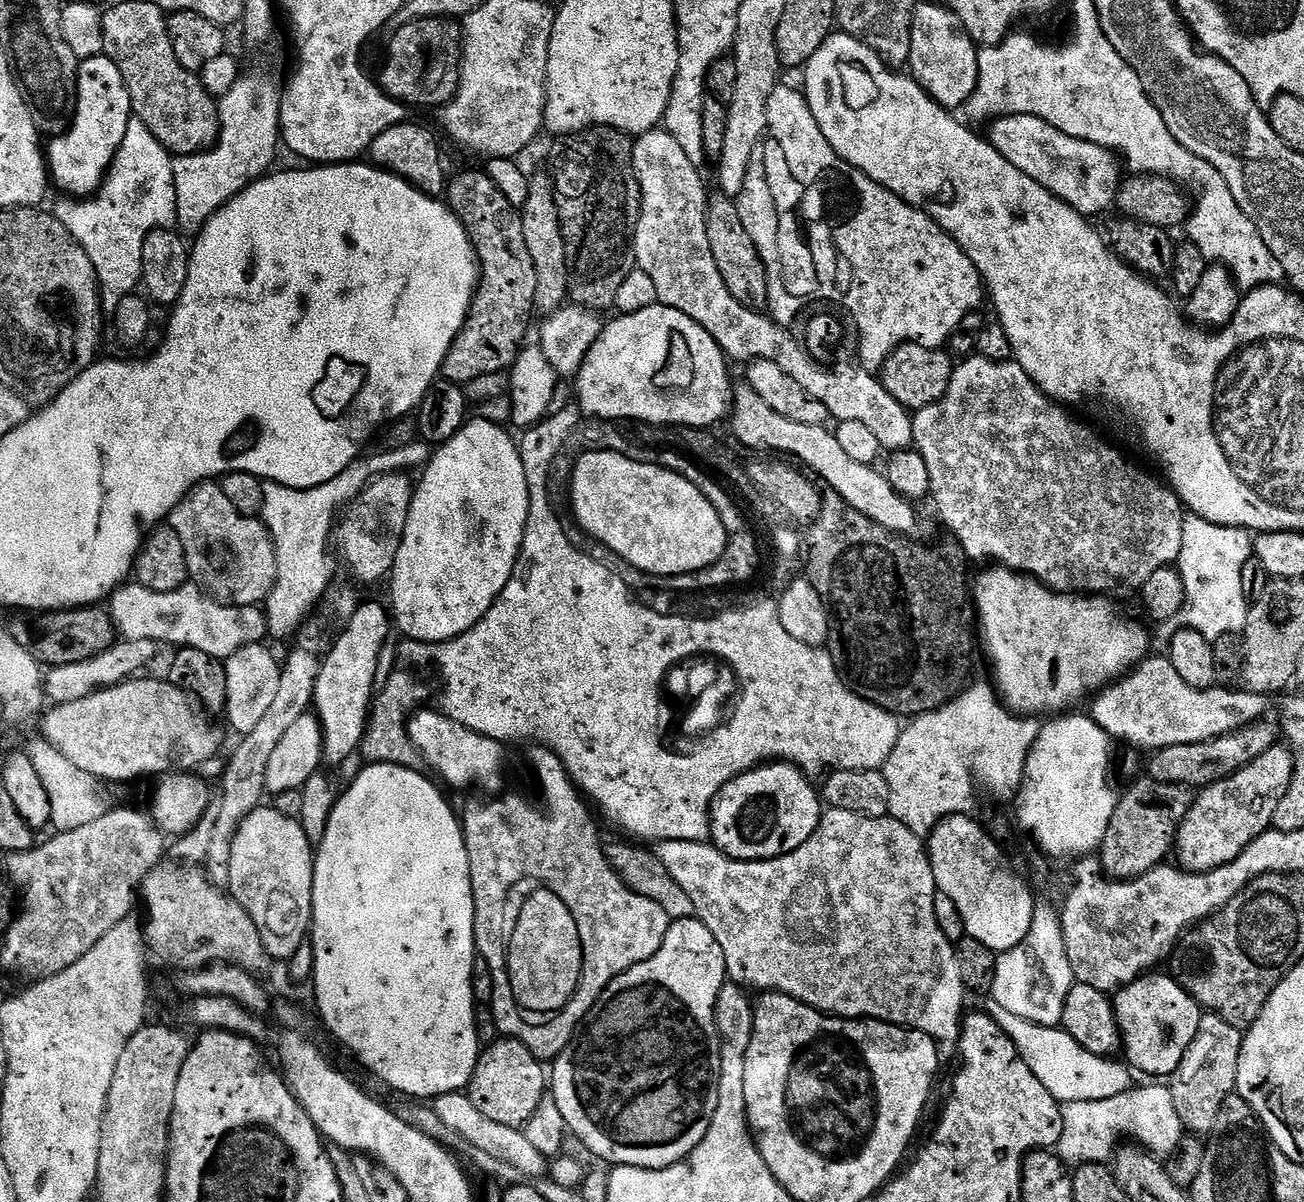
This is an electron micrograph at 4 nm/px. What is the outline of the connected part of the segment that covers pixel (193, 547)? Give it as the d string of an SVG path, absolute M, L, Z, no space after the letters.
M219 483L197 484L170 513L170 527L182 538L189 577L205 592L236 606L267 601L276 584L272 533L256 516L245 516L222 494Z

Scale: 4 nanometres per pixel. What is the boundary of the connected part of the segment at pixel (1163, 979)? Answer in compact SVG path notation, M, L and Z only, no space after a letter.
M1145 974L1131 984L1125 984L1115 997L1114 1007L1120 1026L1122 1048L1128 1051L1127 1063L1137 1073L1171 1077L1198 1034L1202 1008L1175 976L1156 975Z

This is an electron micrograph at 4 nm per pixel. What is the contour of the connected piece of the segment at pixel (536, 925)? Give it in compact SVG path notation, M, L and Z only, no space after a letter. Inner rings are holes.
M536 892L520 908L516 929L506 940L510 995L525 1013L555 1014L567 1006L580 984L583 948L574 915L560 893Z

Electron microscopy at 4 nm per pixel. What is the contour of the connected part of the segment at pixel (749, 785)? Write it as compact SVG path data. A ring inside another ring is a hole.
M768 762L733 775L710 805L711 839L716 847L735 860L773 860L802 846L814 834L822 815L821 797L807 779L811 780L787 762Z

